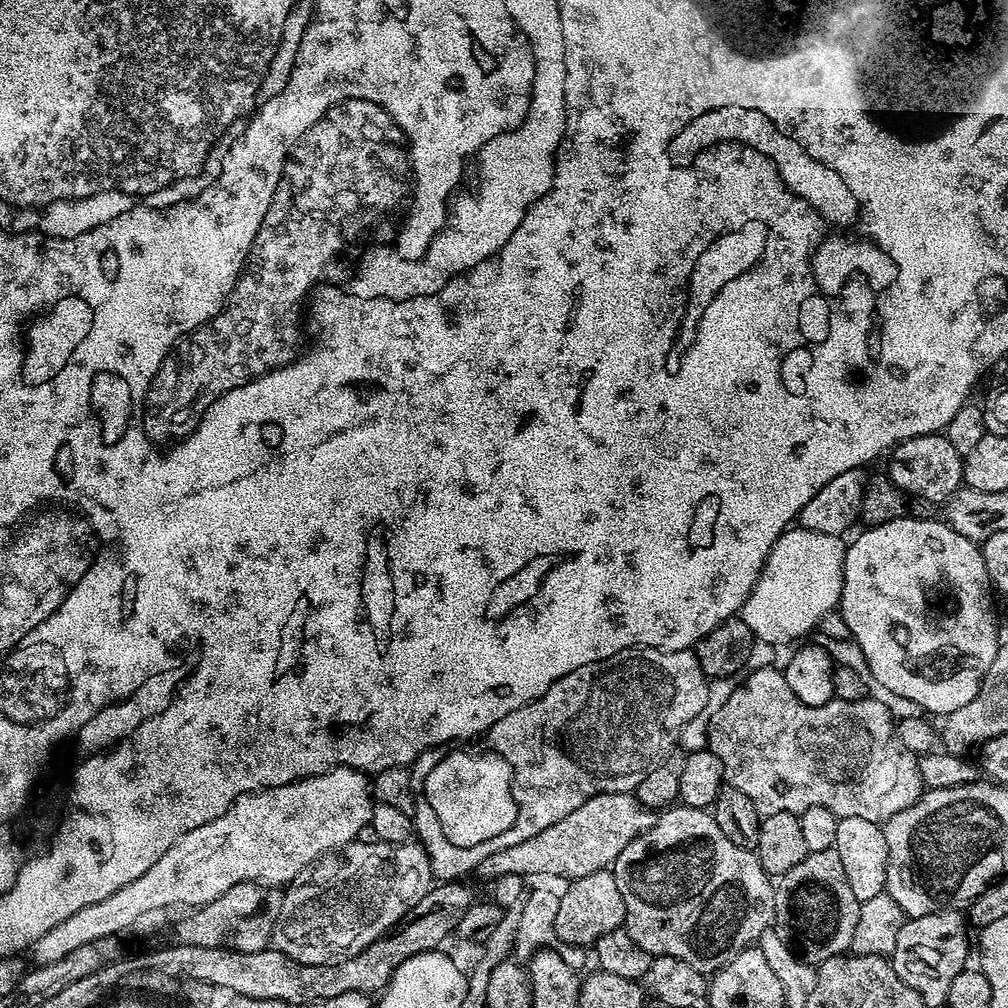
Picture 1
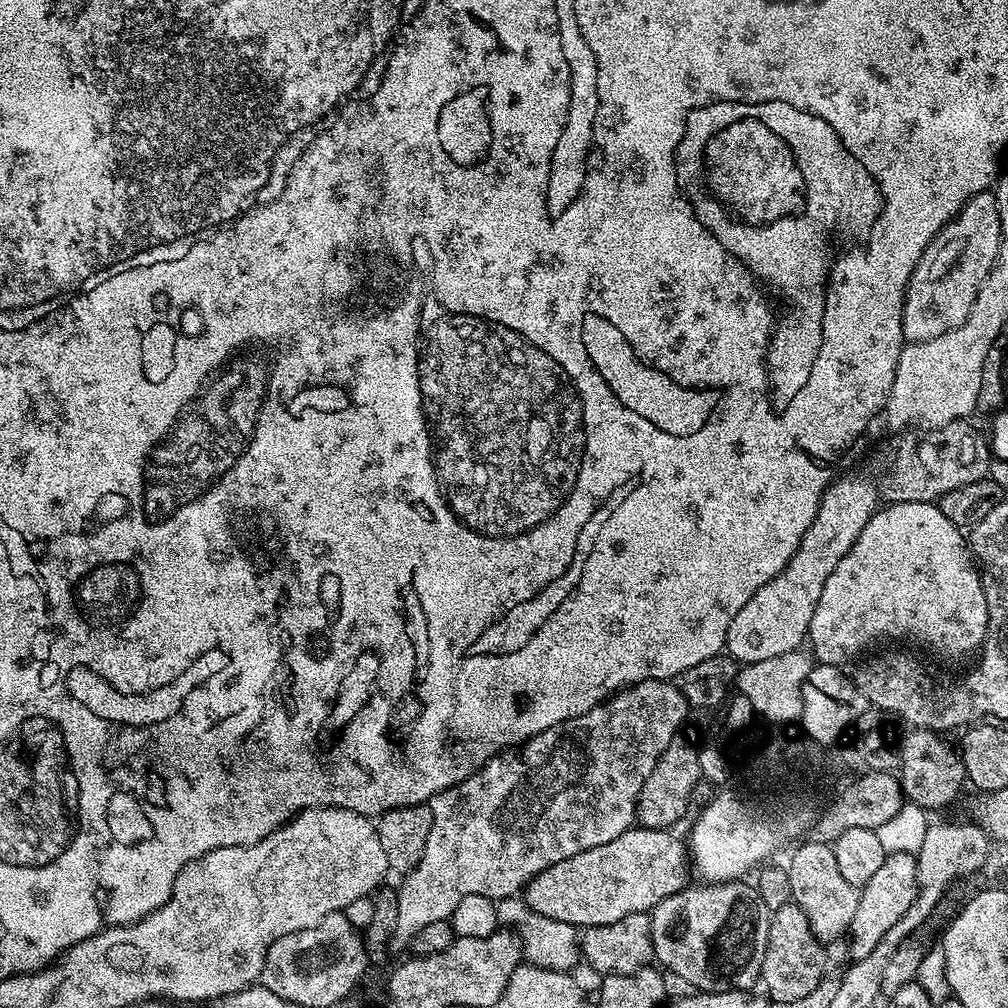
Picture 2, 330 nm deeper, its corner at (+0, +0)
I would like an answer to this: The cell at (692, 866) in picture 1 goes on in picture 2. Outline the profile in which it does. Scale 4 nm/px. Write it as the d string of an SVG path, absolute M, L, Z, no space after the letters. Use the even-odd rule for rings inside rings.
M730 880L726 884L704 882L699 885L701 888L689 886L670 894L652 909L652 951L658 964L660 960L661 969L686 978L701 992L744 992L757 987L772 917L755 887L744 883L748 882Z

